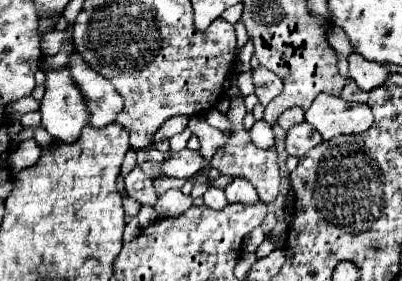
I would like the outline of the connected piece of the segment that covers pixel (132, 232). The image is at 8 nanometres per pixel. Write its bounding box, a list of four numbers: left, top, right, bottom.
[124,217,140,243]

